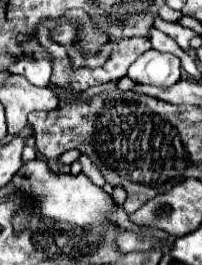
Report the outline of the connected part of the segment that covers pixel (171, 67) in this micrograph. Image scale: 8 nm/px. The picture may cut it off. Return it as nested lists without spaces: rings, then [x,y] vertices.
[[[151,49],[129,67],[127,77],[145,85],[173,85],[181,79],[181,61],[171,53]]]

